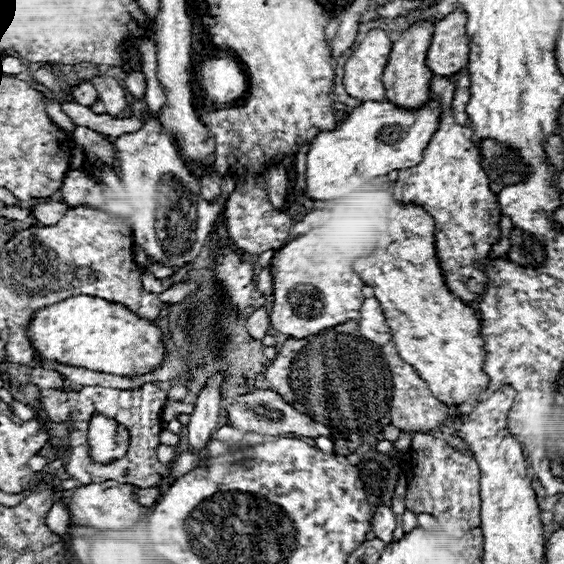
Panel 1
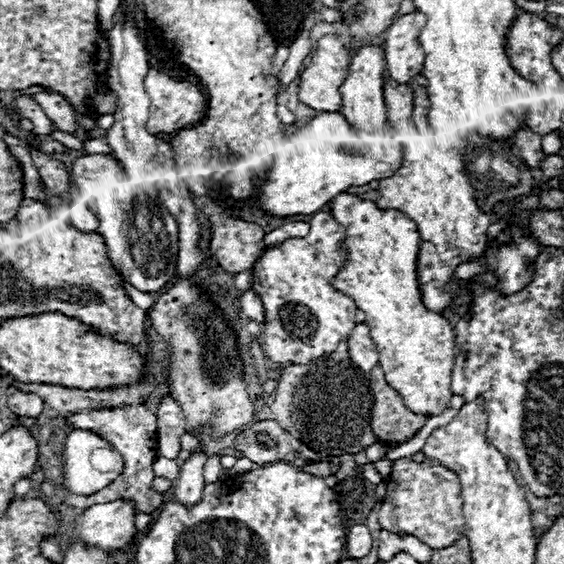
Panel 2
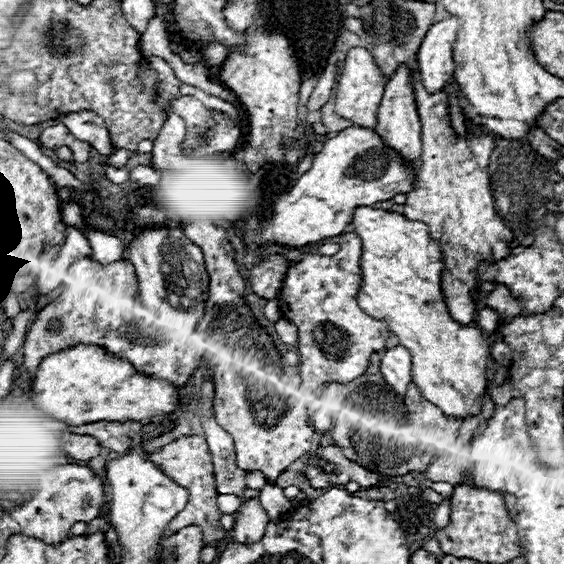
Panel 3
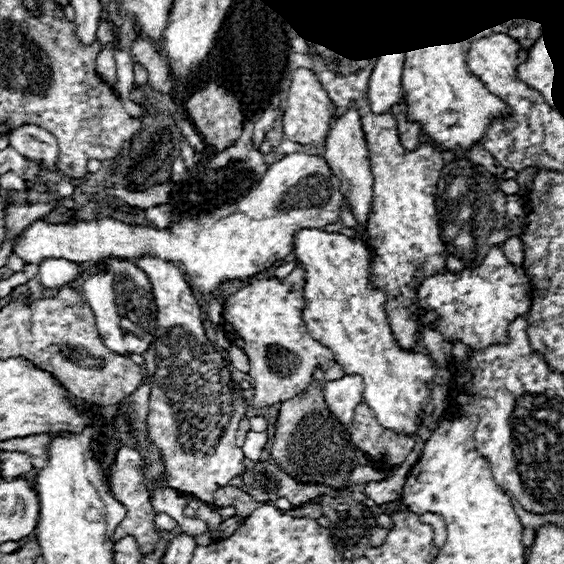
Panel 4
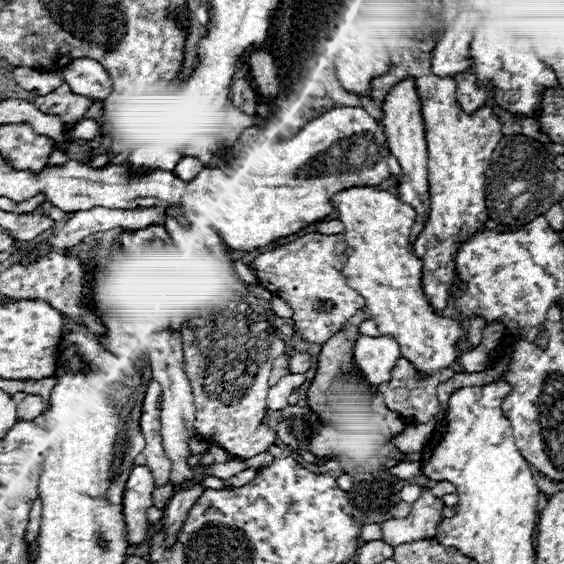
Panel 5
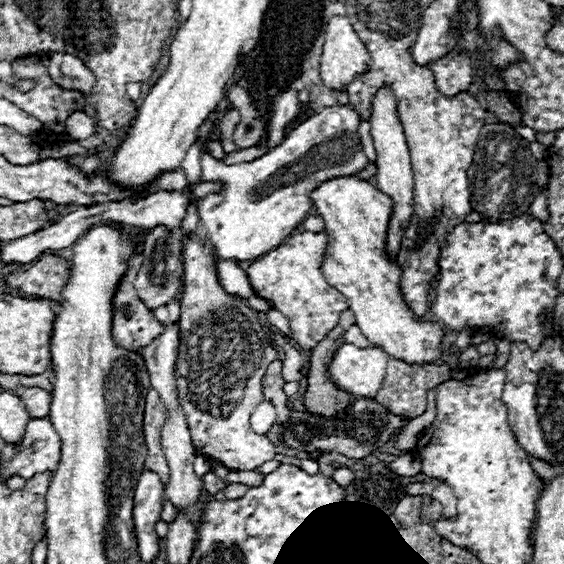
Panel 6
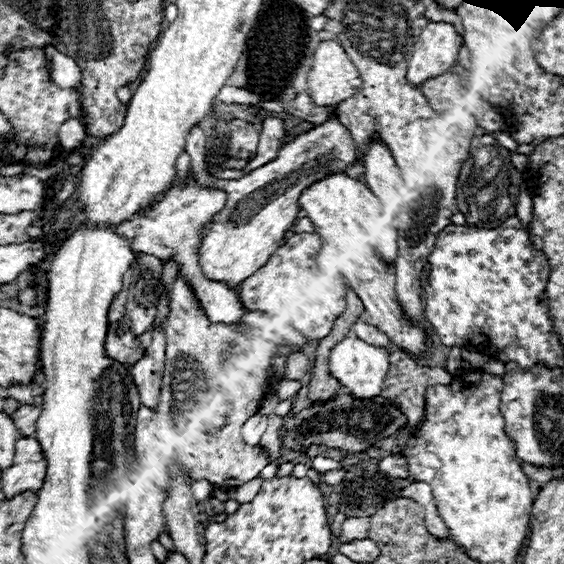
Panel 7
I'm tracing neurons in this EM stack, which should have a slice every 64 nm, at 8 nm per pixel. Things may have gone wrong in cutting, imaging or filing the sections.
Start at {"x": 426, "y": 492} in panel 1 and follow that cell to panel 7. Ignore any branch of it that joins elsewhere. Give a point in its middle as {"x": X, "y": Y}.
{"x": 353, "y": 528}

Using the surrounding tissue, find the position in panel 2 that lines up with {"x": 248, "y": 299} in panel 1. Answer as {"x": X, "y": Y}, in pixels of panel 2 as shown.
{"x": 239, "y": 321}

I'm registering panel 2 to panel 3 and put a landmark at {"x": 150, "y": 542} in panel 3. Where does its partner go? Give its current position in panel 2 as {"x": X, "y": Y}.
{"x": 91, "y": 505}

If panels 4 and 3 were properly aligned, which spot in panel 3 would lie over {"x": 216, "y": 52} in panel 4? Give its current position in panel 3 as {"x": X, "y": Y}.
{"x": 267, "y": 28}

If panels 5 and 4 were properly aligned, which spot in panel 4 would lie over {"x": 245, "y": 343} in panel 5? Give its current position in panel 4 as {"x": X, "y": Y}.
{"x": 213, "y": 402}

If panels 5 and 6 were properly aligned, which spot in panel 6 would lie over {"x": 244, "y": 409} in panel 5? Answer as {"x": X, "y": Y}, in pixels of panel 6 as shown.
{"x": 235, "y": 418}

